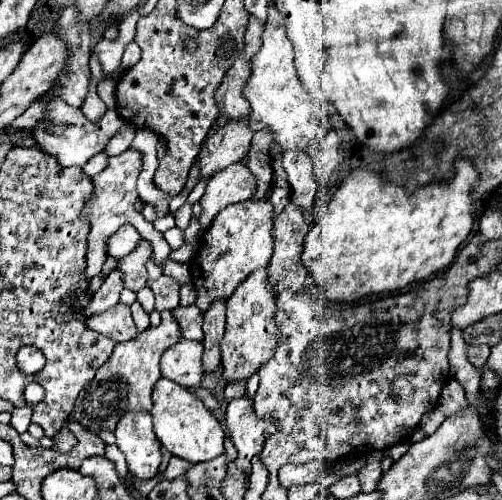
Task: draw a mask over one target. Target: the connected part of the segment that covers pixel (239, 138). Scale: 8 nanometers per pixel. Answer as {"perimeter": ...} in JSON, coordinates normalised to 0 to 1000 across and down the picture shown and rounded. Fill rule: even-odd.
{"perimeter":[[[498,230],[466,238],[438,254],[426,274],[410,282],[394,318],[398,318],[398,358],[418,354],[446,334],[478,322],[498,302],[498,282],[506,262],[498,258]]]}

